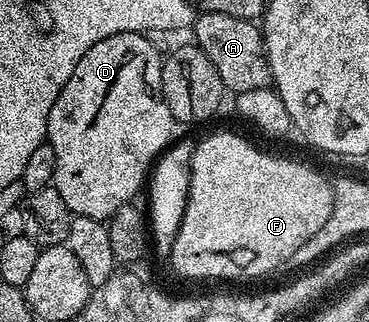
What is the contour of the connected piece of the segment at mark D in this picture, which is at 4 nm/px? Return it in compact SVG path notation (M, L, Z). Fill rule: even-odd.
M144 33L140 34L116 34L91 48L83 60L75 66L75 72L71 72L71 80L63 84L63 92L59 92L59 100L51 104L51 116L47 116L47 145L55 152L55 172L51 186L59 192L63 198L63 203L67 206L73 216L91 216L102 220L108 219L111 212L124 205L132 203L136 194L142 193L147 179L150 177L150 171L154 163L160 158L162 151L174 141L173 129L175 123L173 113L169 105L165 103L165 97L161 91L161 64L162 55L157 55L157 50L148 42Z

